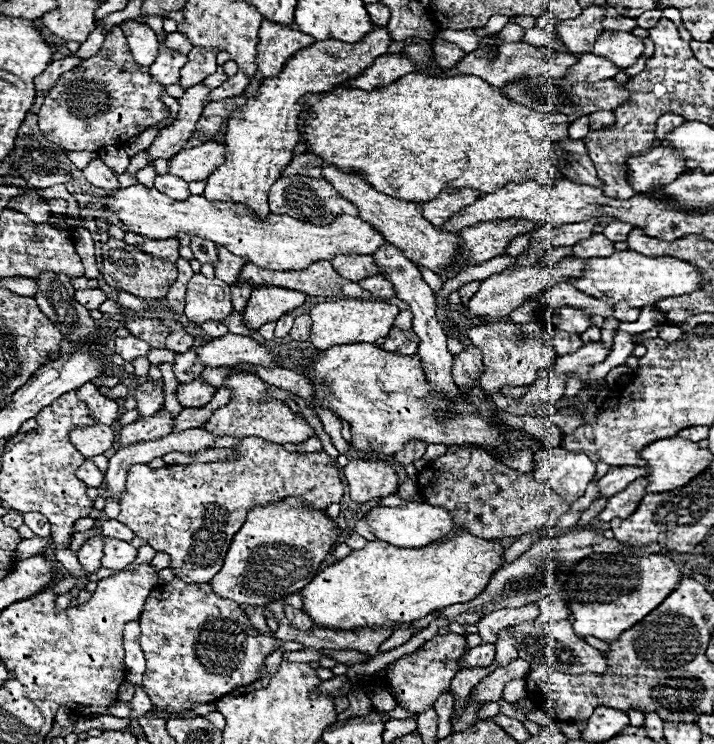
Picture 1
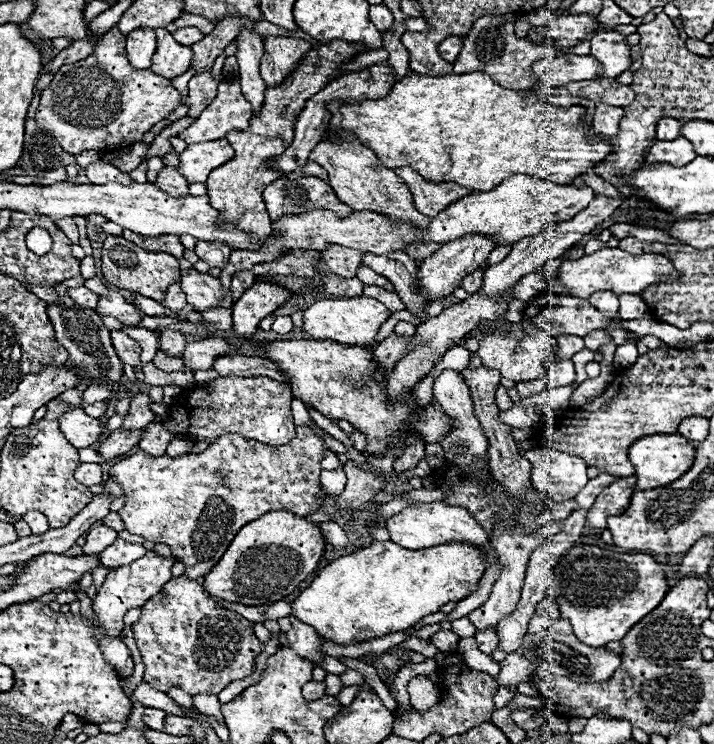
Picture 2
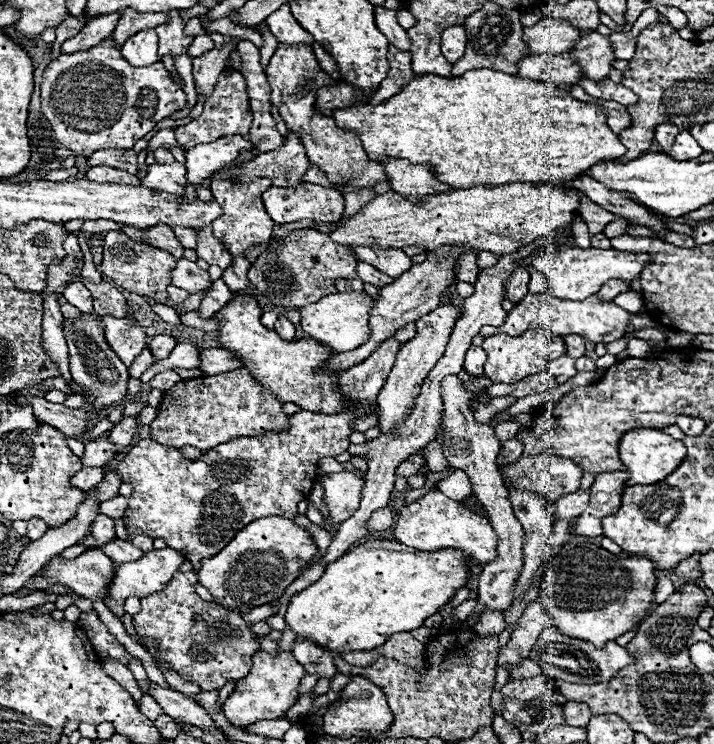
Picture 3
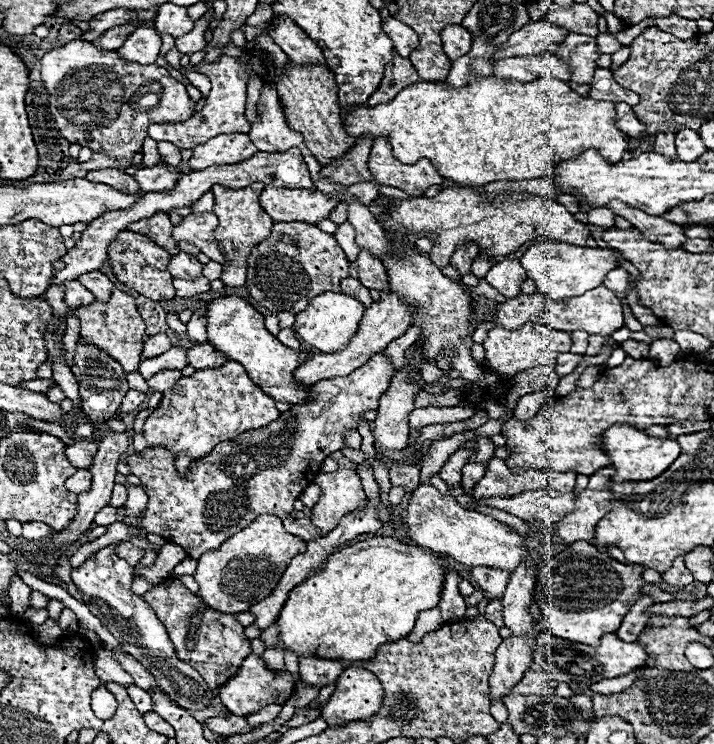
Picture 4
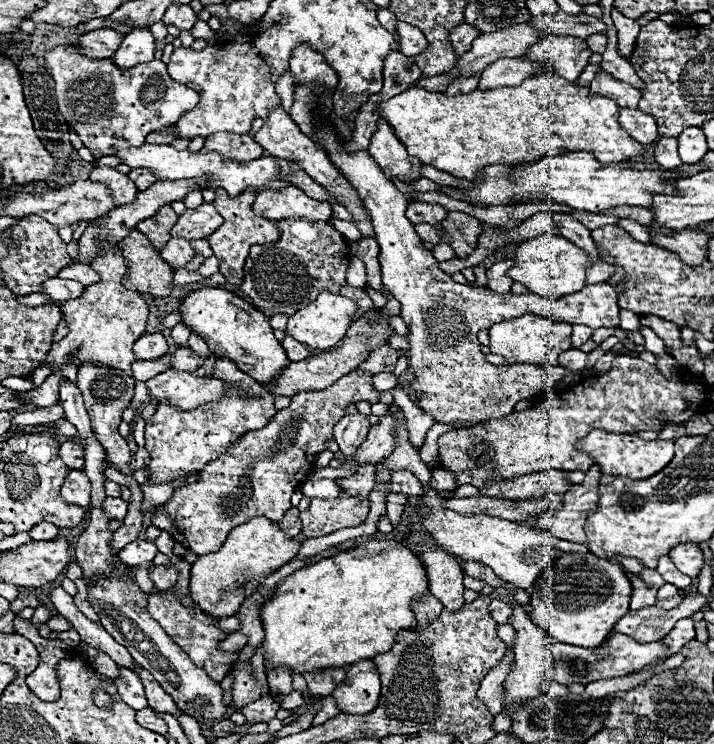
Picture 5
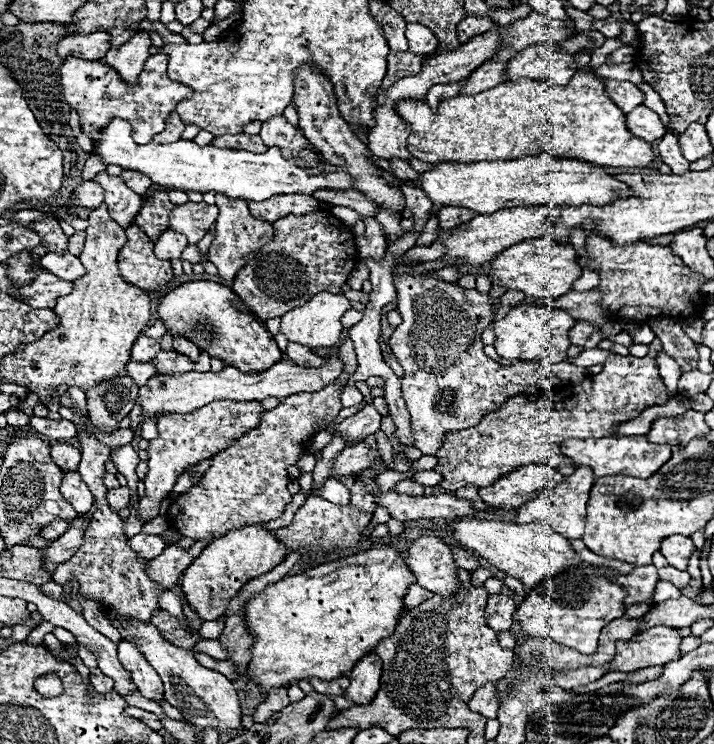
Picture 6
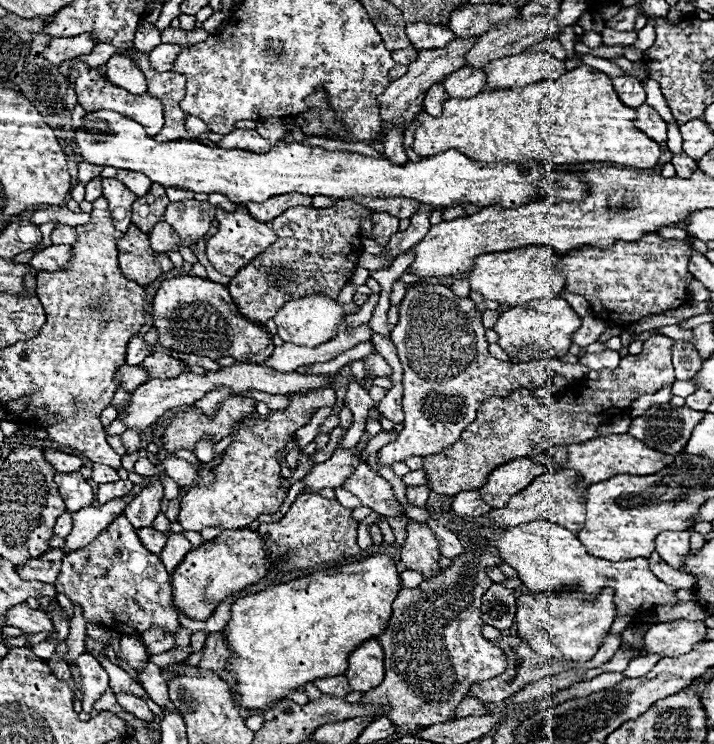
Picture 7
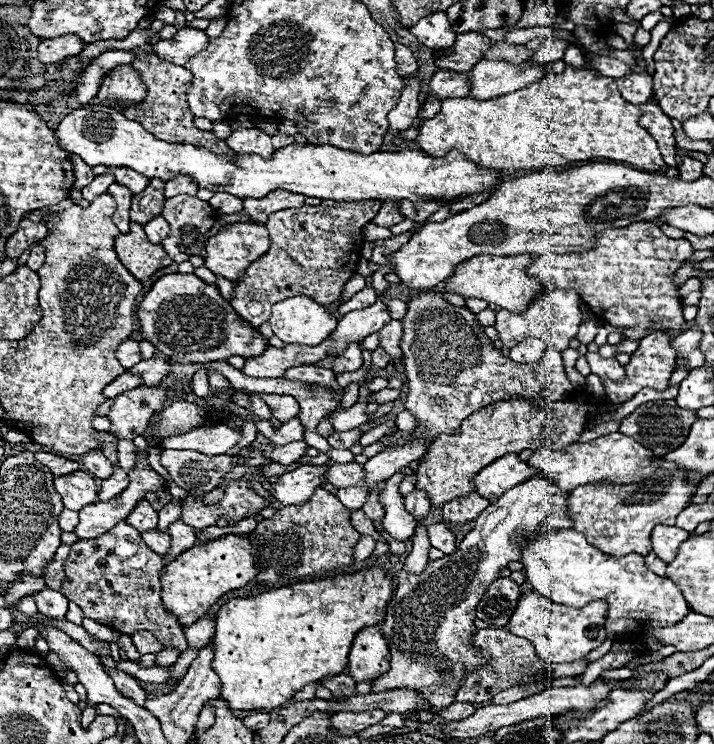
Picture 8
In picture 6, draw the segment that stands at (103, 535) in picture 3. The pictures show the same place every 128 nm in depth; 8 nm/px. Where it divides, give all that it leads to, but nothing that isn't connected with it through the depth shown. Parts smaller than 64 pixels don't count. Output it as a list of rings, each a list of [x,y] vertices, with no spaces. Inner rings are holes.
[[[114,488],[114,490],[108,490],[108,504],[114,512],[120,512],[122,508],[128,506],[128,500],[130,500],[130,492],[128,488]]]

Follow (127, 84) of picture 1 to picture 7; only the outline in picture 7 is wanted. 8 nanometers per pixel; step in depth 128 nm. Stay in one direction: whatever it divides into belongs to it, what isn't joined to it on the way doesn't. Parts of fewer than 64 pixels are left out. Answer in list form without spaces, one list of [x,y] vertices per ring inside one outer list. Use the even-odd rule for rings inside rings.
[[[160,44],[150,52],[150,66],[158,72],[166,72],[170,70],[174,58],[178,56],[178,50],[182,50],[186,46],[178,46],[178,44]],[[74,60],[72,62],[72,68],[70,68],[70,74],[68,74],[68,82],[72,84],[76,96],[78,96],[78,102],[80,106],[86,110],[86,112],[98,112],[98,110],[114,110],[114,112],[120,112],[124,114],[126,118],[132,118],[136,122],[140,122],[144,128],[146,128],[146,134],[148,136],[156,136],[162,126],[164,126],[164,106],[162,106],[162,100],[150,96],[148,92],[146,94],[130,94],[118,86],[114,86],[110,80],[106,80],[104,76],[98,74],[98,70],[90,68],[88,64],[80,62],[80,60]]]

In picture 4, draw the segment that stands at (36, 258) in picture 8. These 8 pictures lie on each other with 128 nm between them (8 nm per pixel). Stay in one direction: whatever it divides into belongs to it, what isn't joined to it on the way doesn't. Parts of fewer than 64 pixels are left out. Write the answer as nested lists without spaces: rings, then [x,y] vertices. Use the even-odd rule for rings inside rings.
[[[98,270],[84,274],[82,278],[78,278],[78,282],[82,286],[86,286],[96,296],[98,302],[106,302],[112,296],[112,290],[114,290],[114,284],[102,272],[98,272]]]

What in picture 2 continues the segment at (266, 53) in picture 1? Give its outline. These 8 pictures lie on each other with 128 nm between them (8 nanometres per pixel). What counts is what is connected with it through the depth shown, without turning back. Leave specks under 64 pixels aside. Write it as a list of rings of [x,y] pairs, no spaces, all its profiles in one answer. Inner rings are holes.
[[[266,36],[264,56],[260,60],[260,74],[268,86],[278,86],[298,66],[304,54],[312,50],[312,44],[300,38]]]

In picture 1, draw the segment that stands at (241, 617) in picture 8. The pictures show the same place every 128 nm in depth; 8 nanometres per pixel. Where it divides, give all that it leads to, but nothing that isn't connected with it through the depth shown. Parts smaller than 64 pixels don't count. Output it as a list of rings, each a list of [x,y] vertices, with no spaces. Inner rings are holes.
[[[452,530],[424,548],[398,548],[374,540],[368,542],[362,550],[352,550],[340,562],[324,568],[318,576],[312,578],[306,588],[302,588],[304,612],[314,620],[314,624],[340,630],[386,626],[394,622],[410,624],[436,610],[442,610],[452,604],[470,602],[474,596],[478,596],[490,582],[490,576],[504,562],[504,550],[506,548],[500,544],[500,540],[484,540],[470,534],[468,530]]]

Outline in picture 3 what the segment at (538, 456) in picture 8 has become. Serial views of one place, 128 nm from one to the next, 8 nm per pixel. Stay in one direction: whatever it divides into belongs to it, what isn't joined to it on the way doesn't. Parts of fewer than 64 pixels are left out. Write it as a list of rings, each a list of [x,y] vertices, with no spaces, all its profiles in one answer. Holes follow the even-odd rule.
[[[638,428],[626,432],[620,440],[618,450],[620,450],[620,460],[626,464],[630,472],[630,480],[626,482],[626,486],[656,484],[664,480],[668,474],[672,474],[686,460],[686,446],[682,440],[674,440],[662,430],[652,430],[652,428]]]

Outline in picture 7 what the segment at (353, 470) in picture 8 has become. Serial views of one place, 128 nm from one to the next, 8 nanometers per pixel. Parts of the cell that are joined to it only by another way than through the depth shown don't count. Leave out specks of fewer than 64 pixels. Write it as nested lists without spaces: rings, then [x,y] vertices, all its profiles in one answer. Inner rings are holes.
[[[366,462],[356,466],[354,474],[342,484],[342,488],[350,490],[354,496],[360,498],[362,506],[372,508],[380,516],[396,516],[404,514],[404,506],[396,500],[388,480],[378,476]]]

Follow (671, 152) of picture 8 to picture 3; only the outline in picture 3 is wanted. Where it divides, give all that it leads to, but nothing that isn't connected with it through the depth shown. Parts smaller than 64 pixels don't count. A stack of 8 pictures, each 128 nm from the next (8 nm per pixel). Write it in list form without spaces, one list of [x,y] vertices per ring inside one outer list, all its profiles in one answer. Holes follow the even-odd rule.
[[[606,100],[606,102],[596,102],[604,108],[604,114],[606,114],[606,124],[610,126],[610,130],[614,134],[620,134],[620,130],[628,128],[630,126],[630,114],[626,112],[626,106],[618,104],[618,102],[612,102],[612,100]]]

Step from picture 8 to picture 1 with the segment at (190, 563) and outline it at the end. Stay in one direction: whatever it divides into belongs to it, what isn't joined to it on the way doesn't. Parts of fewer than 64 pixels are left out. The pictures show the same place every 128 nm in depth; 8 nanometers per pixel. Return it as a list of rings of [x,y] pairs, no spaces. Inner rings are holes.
[[[284,498],[280,502],[272,502],[268,506],[258,506],[250,510],[244,526],[234,536],[222,570],[212,578],[214,592],[222,598],[230,598],[238,604],[266,606],[266,602],[284,600],[288,594],[302,590],[318,572],[320,562],[330,552],[332,544],[338,540],[338,530],[334,518],[328,518],[324,510],[310,510],[310,504],[300,502],[298,498]]]

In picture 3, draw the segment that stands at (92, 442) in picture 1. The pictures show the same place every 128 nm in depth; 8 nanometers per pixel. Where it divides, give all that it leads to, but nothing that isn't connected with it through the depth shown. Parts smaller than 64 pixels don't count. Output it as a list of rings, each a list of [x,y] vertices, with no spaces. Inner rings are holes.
[[[38,396],[18,398],[18,402],[32,404],[38,422],[46,422],[58,428],[68,438],[80,438],[88,430],[88,416],[82,408],[66,408],[64,404],[52,404]]]

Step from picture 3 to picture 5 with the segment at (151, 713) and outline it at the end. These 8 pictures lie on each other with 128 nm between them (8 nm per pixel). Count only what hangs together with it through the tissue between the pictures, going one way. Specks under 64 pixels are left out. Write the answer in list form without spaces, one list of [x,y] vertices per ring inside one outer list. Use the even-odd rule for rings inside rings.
[[[120,668],[120,676],[114,680],[114,684],[118,688],[120,698],[134,710],[144,710],[148,706],[146,696],[144,696],[144,686],[142,686],[138,674],[134,674],[126,668]]]

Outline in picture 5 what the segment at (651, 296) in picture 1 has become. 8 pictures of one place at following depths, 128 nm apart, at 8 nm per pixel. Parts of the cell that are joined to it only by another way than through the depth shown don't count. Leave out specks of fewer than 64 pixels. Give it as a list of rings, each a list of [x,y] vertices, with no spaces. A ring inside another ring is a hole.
[[[542,234],[524,242],[514,254],[514,268],[510,268],[510,278],[530,288],[532,294],[542,298],[562,298],[566,294],[574,294],[586,286],[586,270],[592,266],[592,258],[562,238],[560,234]]]

